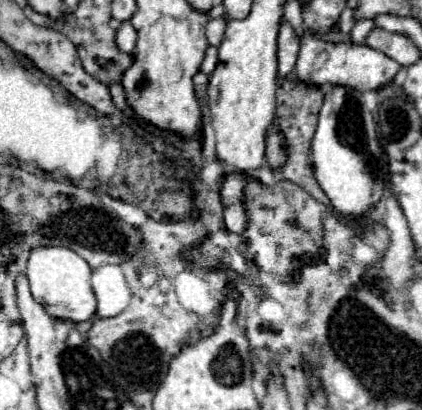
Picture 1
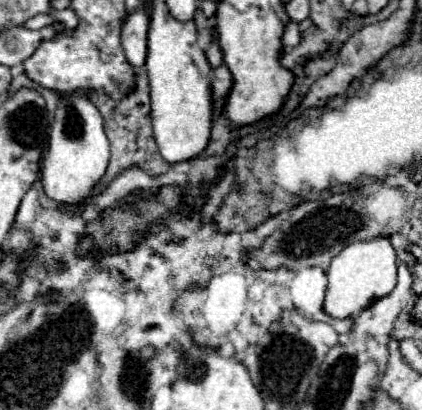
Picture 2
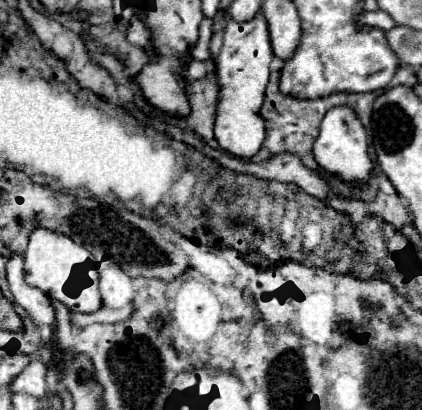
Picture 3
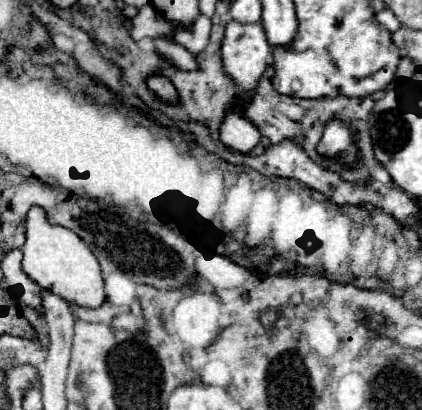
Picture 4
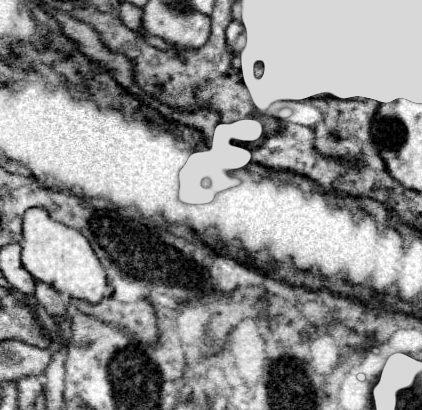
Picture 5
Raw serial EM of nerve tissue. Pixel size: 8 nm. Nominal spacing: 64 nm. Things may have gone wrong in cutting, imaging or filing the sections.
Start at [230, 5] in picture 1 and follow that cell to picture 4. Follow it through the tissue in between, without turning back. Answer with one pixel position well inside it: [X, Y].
[247, 9]

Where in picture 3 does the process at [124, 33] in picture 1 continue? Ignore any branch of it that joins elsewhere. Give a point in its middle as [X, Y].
[137, 34]

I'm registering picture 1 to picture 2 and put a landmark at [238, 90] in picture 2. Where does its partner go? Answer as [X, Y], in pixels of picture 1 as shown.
[183, 90]

